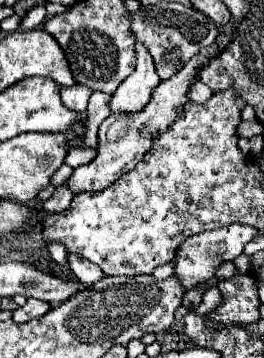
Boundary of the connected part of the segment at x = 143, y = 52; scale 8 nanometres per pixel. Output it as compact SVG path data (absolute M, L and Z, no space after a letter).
M135 43L137 47L137 67L135 71L119 85L119 89L109 99L111 113L139 113L151 99L155 85L159 85L159 75L155 71L149 51Z

